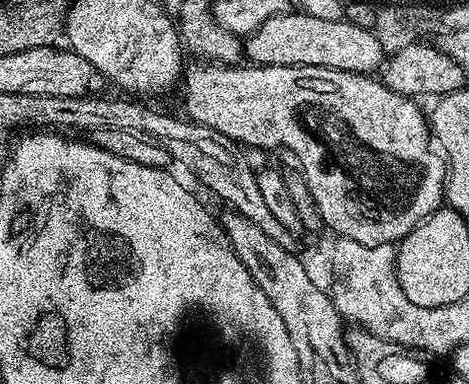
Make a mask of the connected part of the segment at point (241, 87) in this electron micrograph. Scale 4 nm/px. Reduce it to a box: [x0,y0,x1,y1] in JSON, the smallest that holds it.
[181,64,447,246]

